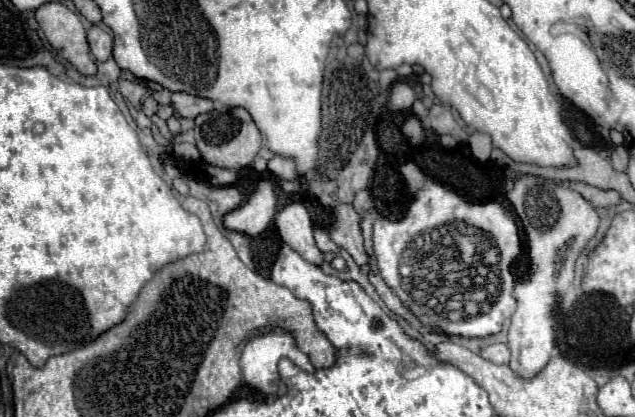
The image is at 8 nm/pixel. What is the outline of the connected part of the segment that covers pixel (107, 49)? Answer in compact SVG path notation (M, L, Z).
M91 27L87 31L91 53L97 61L107 61L113 53L113 37L105 27Z

